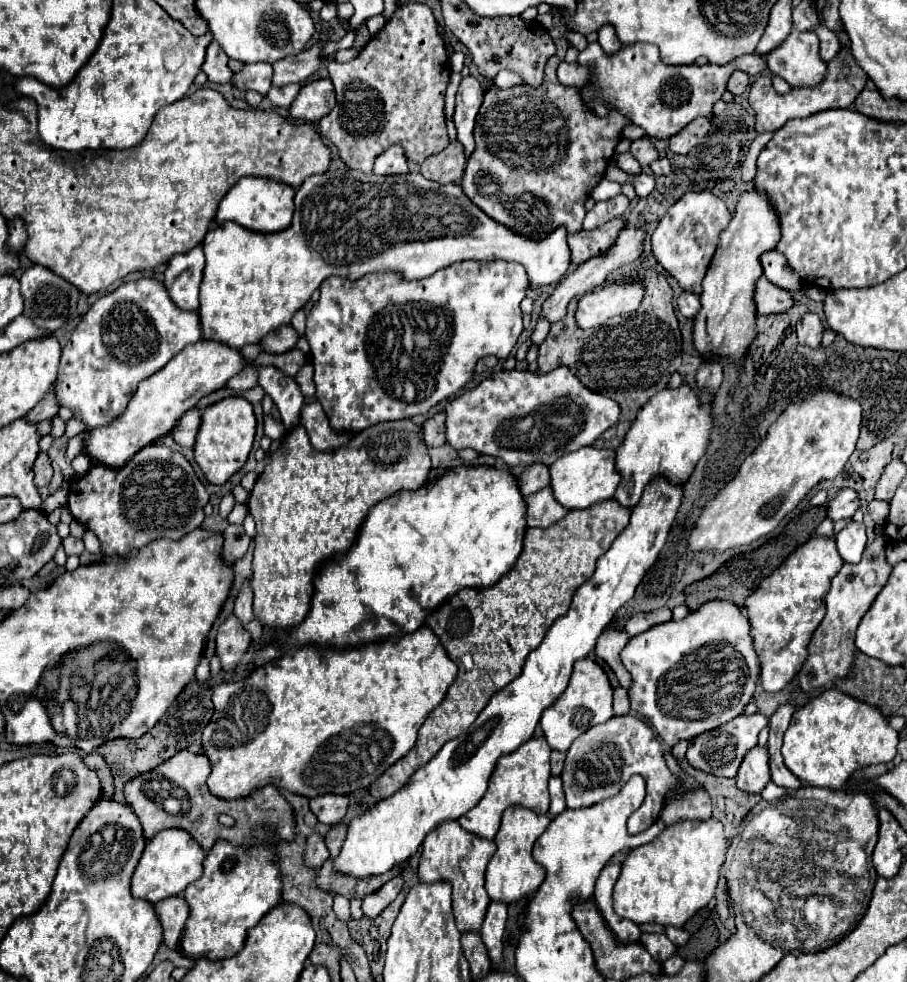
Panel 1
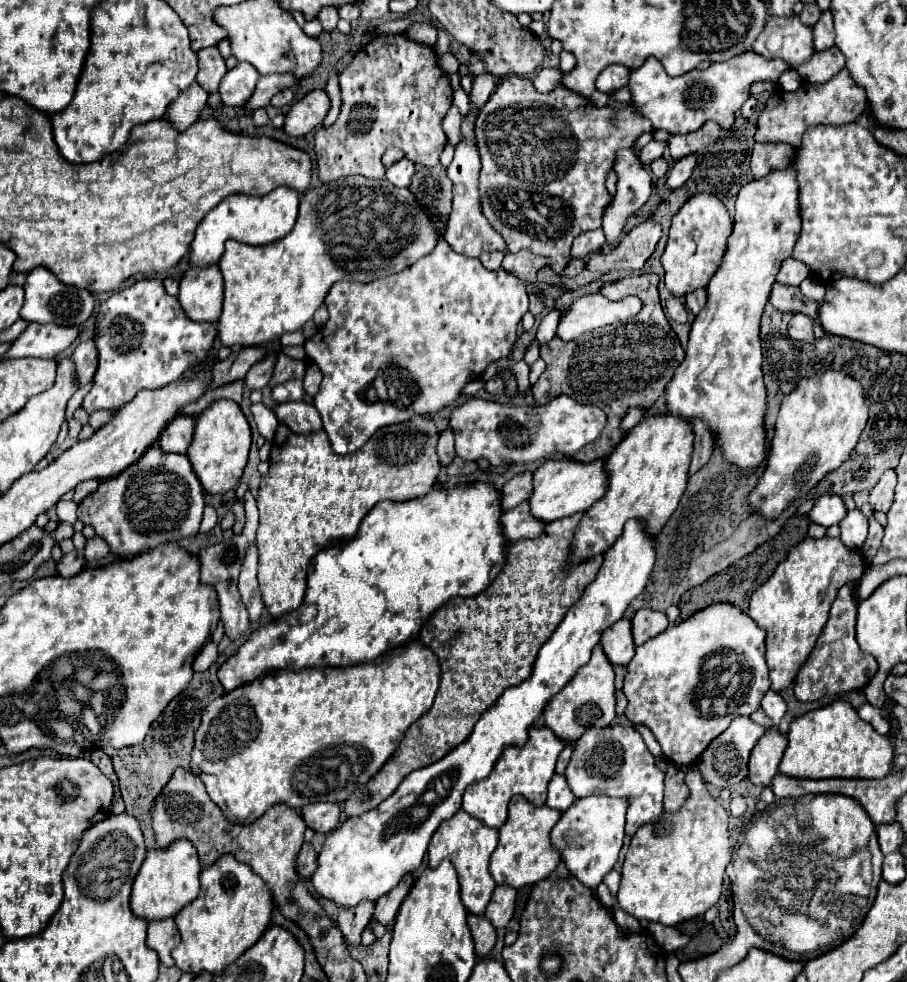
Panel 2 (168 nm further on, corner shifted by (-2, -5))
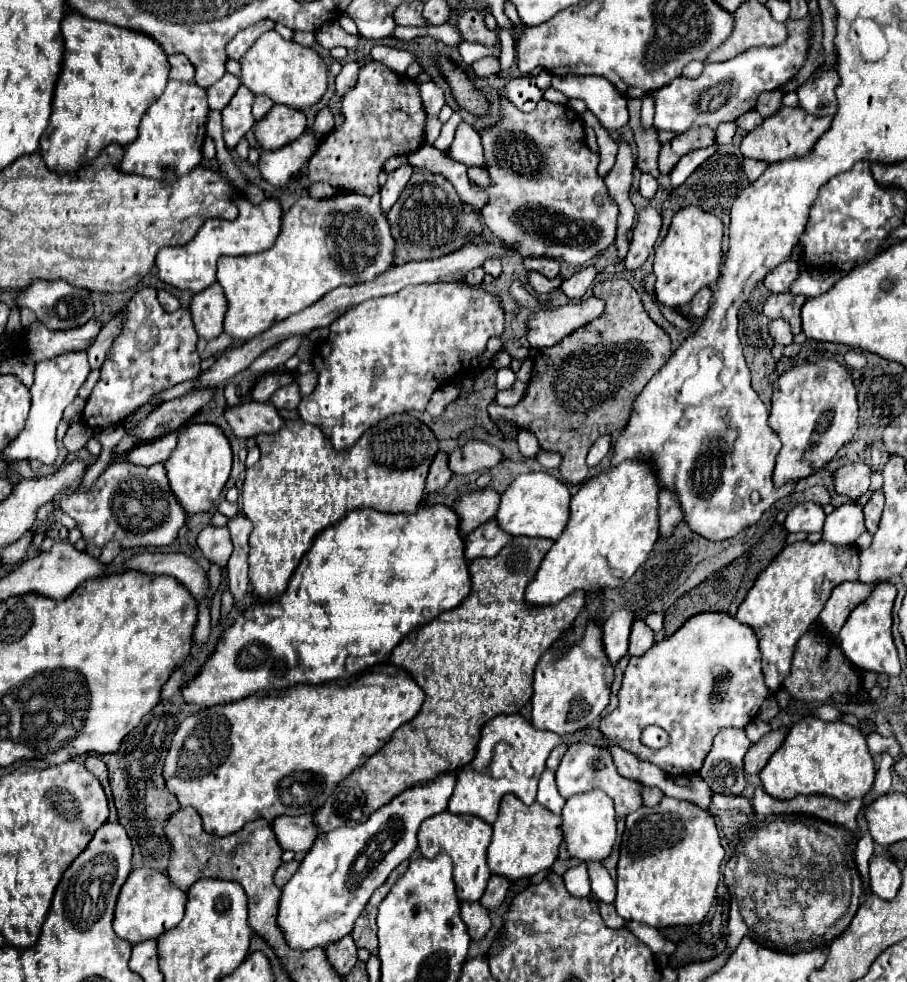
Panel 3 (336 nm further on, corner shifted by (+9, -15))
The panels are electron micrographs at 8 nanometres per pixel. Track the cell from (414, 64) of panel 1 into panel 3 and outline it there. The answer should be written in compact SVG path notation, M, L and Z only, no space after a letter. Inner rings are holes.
M369 62L361 68L357 86L349 90L341 100L341 110L345 116L345 122L341 128L333 130L319 146L317 156L313 156L307 164L305 176L311 182L329 182L331 186L343 190L343 192L357 192L357 194L371 196L373 192L379 192L379 172L383 170L383 164L391 156L403 156L415 152L423 144L423 130L425 130L425 108L419 98L419 86L411 82L409 78L391 72L381 62Z

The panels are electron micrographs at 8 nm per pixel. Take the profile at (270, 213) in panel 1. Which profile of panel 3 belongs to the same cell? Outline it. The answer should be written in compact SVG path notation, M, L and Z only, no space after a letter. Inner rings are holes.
M239 196L237 208L239 208L239 216L235 220L231 222L219 218L207 220L189 244L161 248L155 260L159 280L179 290L201 292L215 282L215 264L221 256L245 256L245 254L257 254L269 250L281 230L279 204L275 200L263 200L261 204L251 204L245 200L245 196Z

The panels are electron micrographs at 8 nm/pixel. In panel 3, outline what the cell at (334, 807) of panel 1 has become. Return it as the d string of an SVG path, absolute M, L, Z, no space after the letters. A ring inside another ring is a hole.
M313 814L305 816L279 816L271 822L273 832L283 850L307 852L315 838L319 836L317 826L313 824Z

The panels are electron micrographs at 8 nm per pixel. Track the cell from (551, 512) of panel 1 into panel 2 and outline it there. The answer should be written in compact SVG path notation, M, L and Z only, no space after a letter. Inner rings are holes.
M522 502L520 506L508 510L502 514L504 534L508 540L520 540L520 538L536 538L544 532L544 522L538 518L532 518L532 512L528 510L528 502Z

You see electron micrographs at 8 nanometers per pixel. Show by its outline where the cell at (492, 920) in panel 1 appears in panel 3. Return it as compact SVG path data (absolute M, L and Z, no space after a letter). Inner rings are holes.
M491 876L489 878L489 886L487 886L487 890L485 890L485 894L481 896L481 904L487 908L487 910L491 910L491 908L497 908L503 900L505 900L505 894L507 894L507 890L509 890L509 880L505 880L503 876Z

